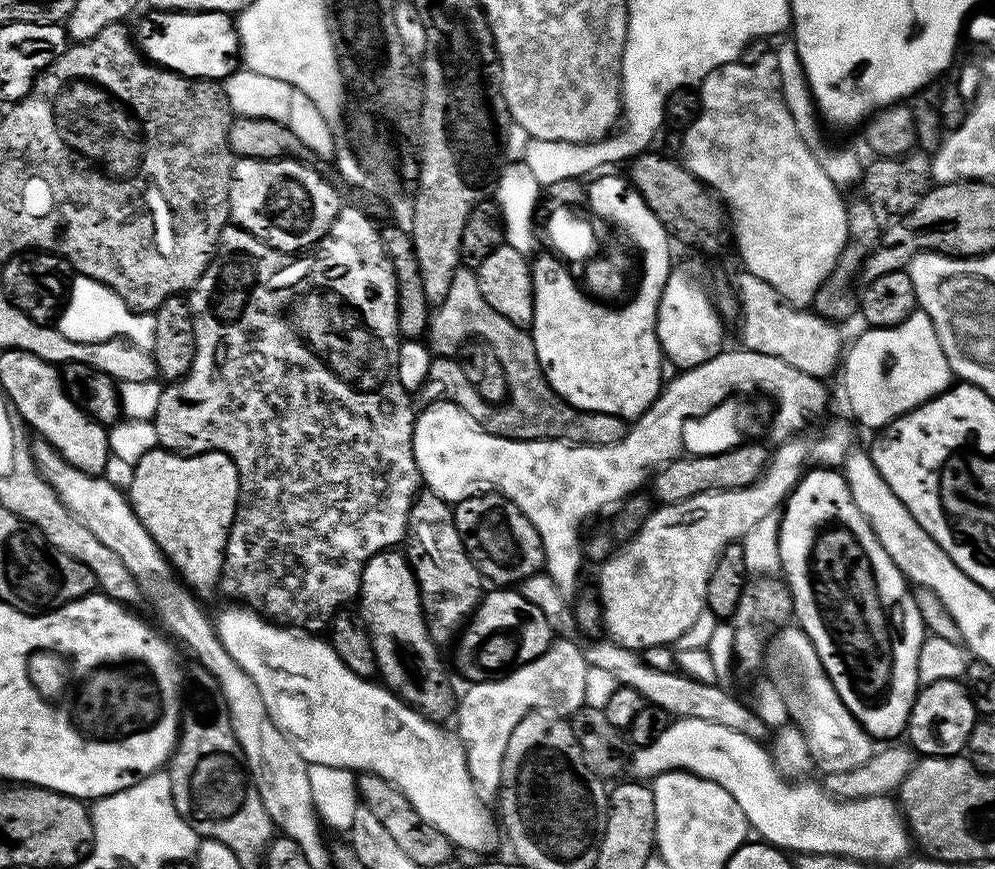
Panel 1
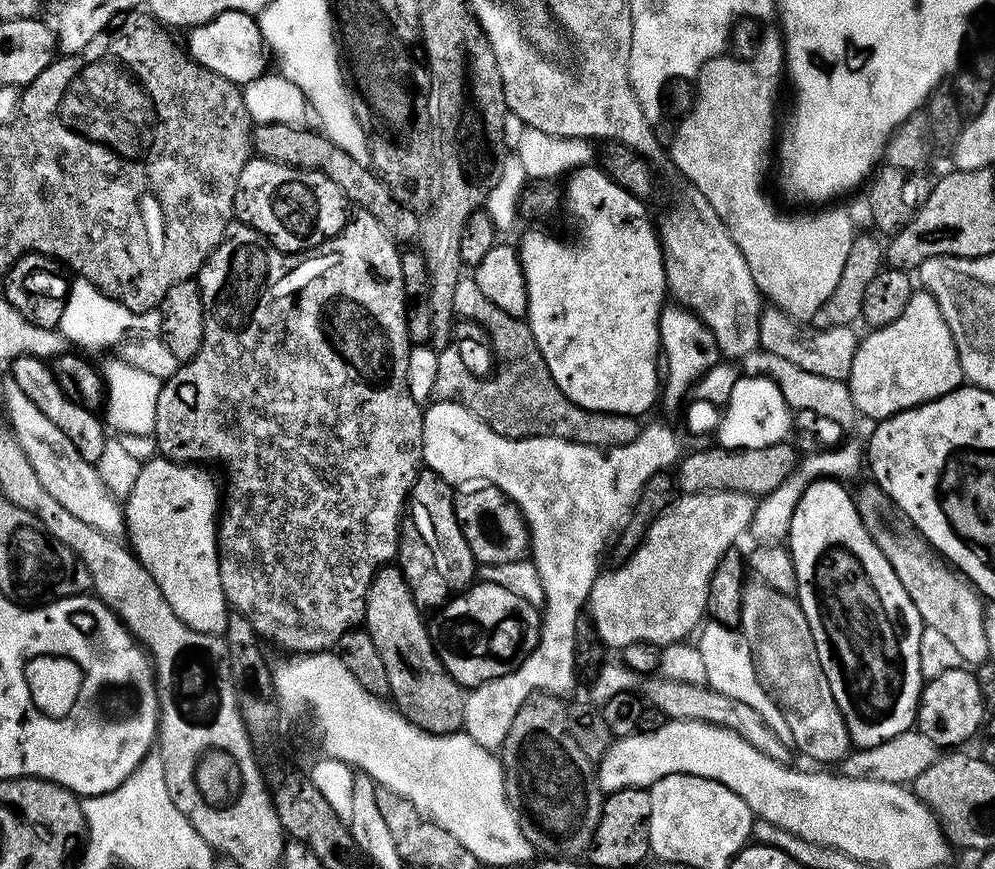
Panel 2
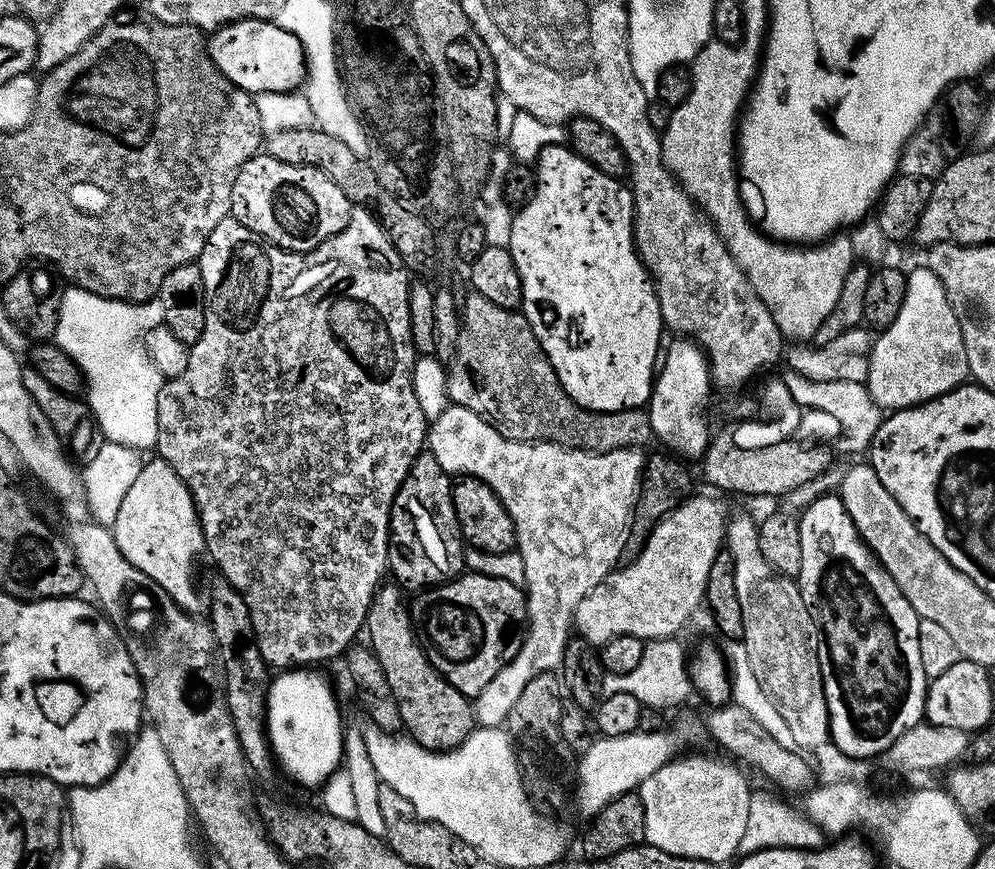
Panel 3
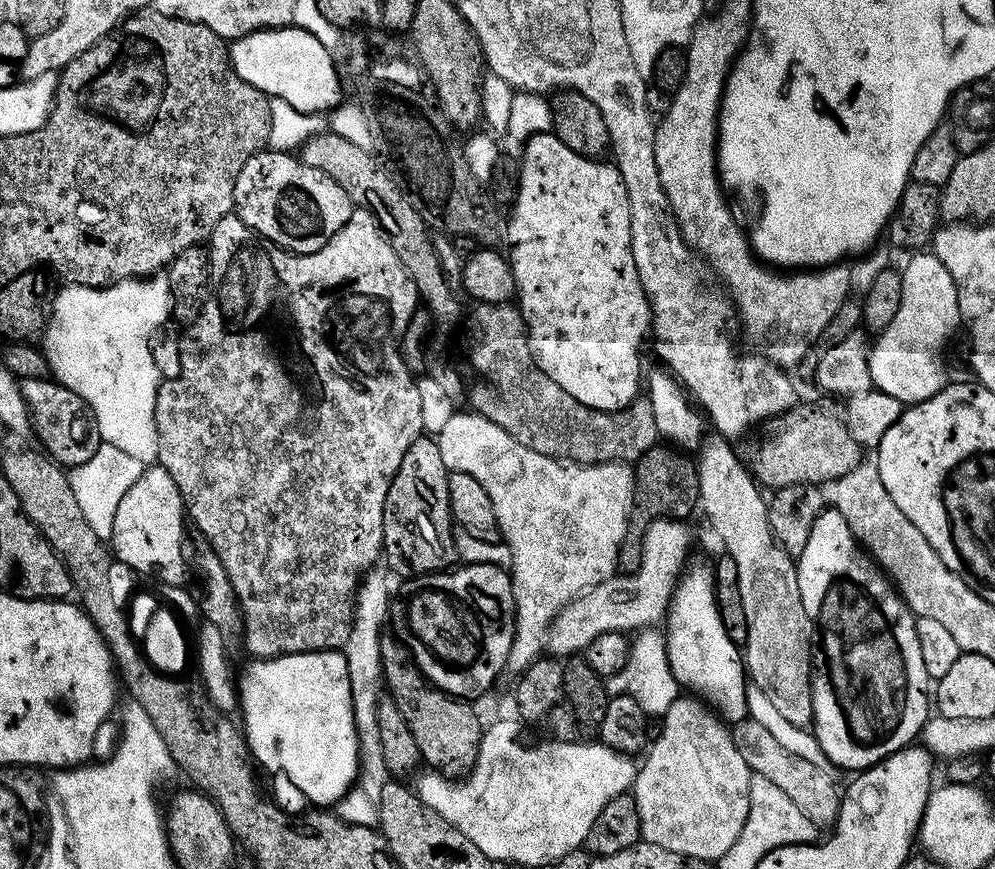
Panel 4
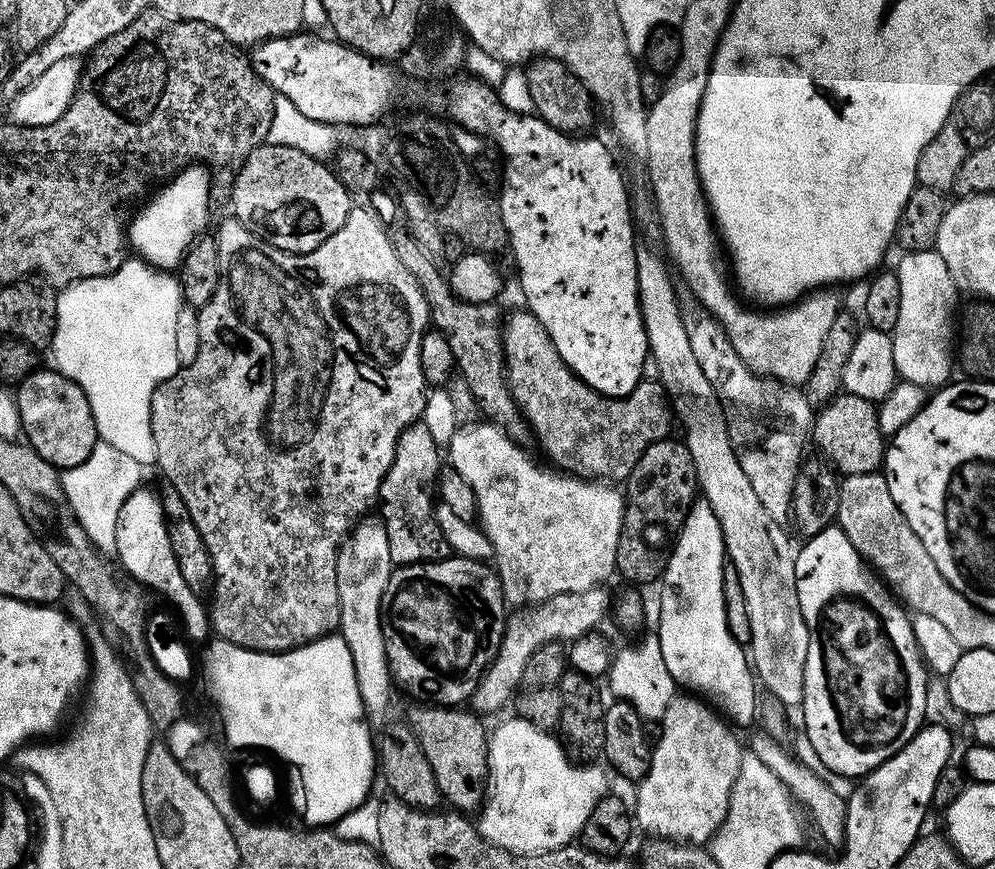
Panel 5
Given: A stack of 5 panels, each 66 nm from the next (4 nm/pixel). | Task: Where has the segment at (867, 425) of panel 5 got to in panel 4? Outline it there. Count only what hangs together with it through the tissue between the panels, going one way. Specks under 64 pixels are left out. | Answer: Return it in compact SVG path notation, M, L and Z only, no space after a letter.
M828 404L821 412L812 412L804 416L793 428L785 430L781 436L762 445L756 457L750 463L750 472L765 489L777 490L795 483L810 483L819 486L850 474L862 463L862 447L851 436L847 419Z

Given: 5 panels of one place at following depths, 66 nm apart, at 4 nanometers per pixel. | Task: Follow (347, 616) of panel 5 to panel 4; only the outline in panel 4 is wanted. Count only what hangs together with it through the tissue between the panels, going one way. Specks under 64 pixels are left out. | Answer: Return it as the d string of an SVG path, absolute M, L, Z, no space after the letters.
M373 566L363 573L362 579L356 589L356 602L352 609L352 629L350 638L342 649L346 658L346 670L350 678L350 698L354 710L354 726L358 738L358 750L360 751L360 770L358 773L358 787L369 795L372 801L379 801L382 794L382 786L390 779L390 773L386 766L386 757L382 755L382 738L378 734L378 706L382 699L384 683L384 651L380 648L380 638L385 635L386 625L390 620L390 609L393 599L400 590L402 580L395 572L384 566Z

